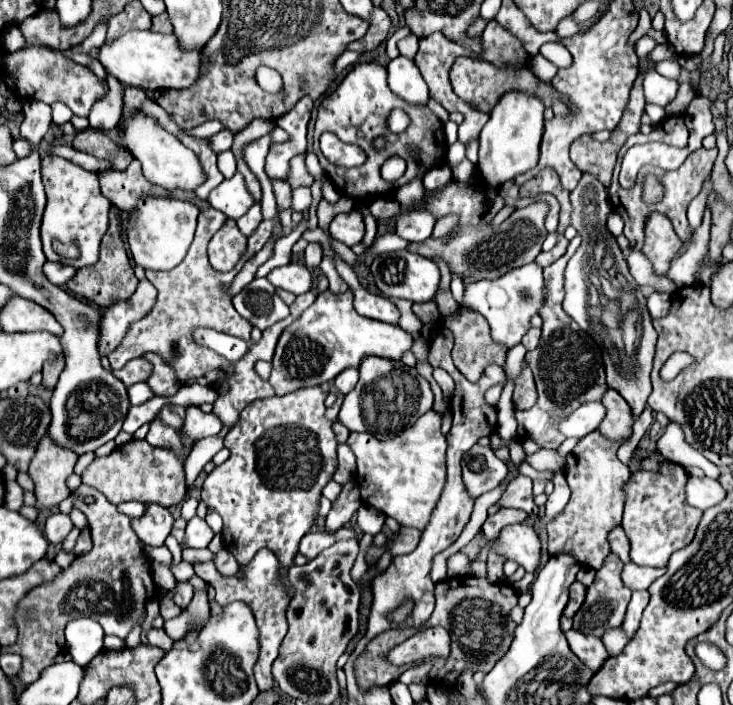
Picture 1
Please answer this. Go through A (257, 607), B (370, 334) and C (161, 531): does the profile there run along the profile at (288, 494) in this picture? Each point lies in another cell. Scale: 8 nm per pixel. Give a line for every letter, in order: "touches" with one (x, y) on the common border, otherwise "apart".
A: touches (279, 562)
B: touches (296, 390)
C: apart

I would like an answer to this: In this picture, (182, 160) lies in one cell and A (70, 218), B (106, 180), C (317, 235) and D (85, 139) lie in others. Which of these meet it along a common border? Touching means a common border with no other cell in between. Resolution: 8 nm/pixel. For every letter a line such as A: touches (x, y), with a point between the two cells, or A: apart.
A: apart
B: touches (156, 183)
C: apart
D: touches (128, 151)

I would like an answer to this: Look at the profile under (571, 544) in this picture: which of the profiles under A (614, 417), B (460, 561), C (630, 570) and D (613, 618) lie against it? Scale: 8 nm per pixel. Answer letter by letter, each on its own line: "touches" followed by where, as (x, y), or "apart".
A: touches (609, 438)
B: apart
C: apart
D: touches (603, 561)

